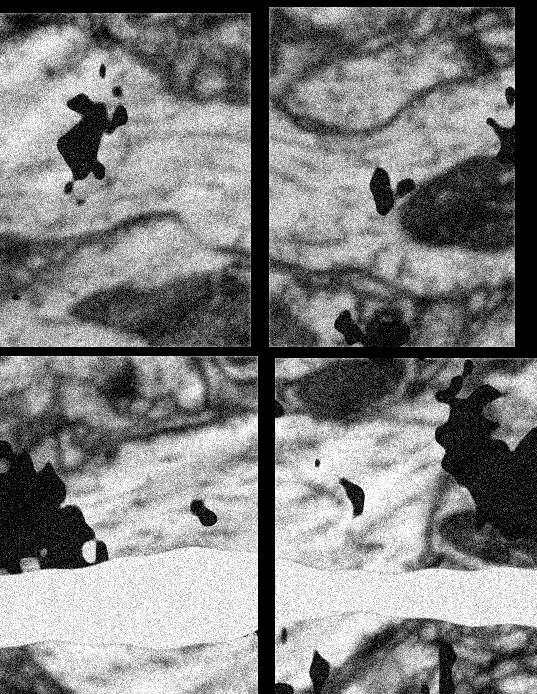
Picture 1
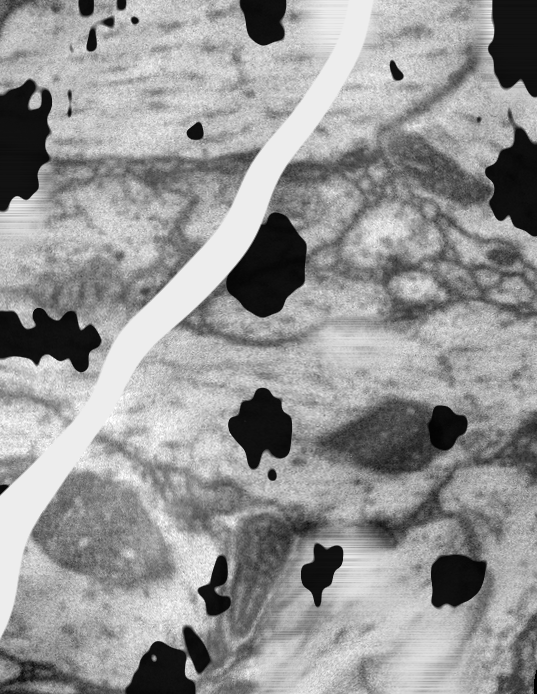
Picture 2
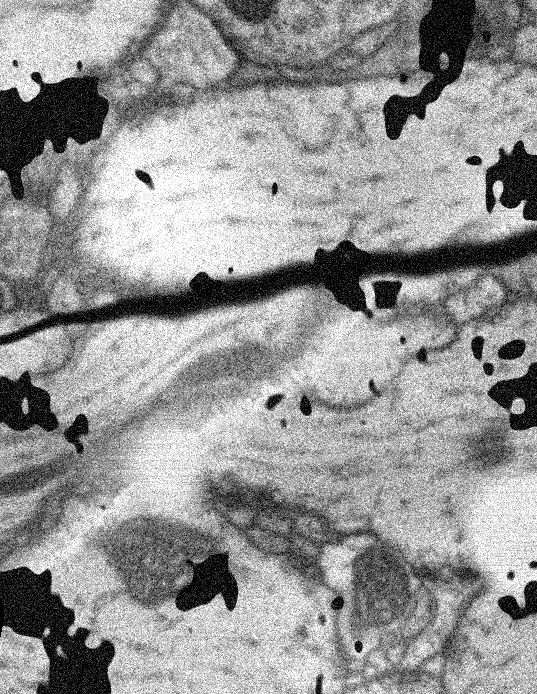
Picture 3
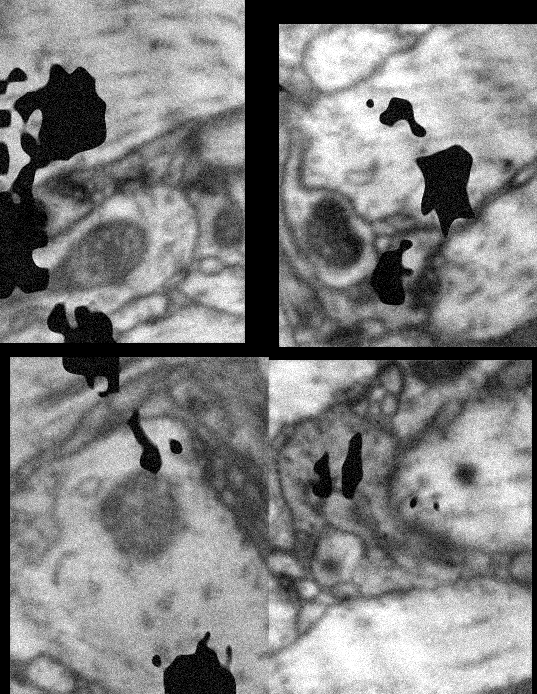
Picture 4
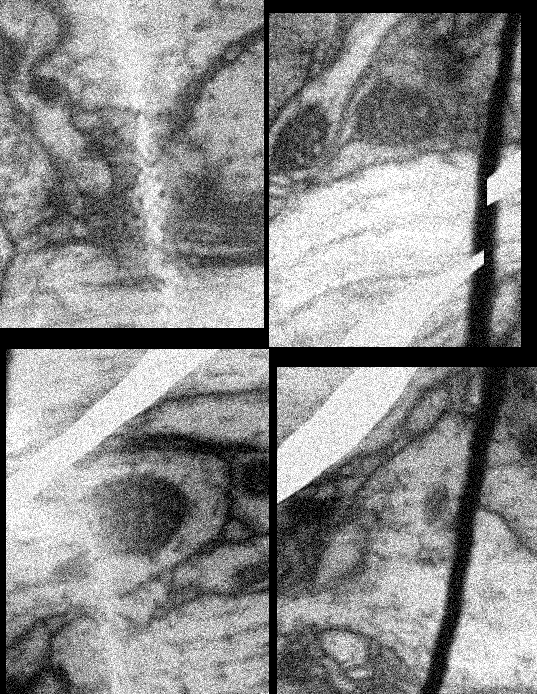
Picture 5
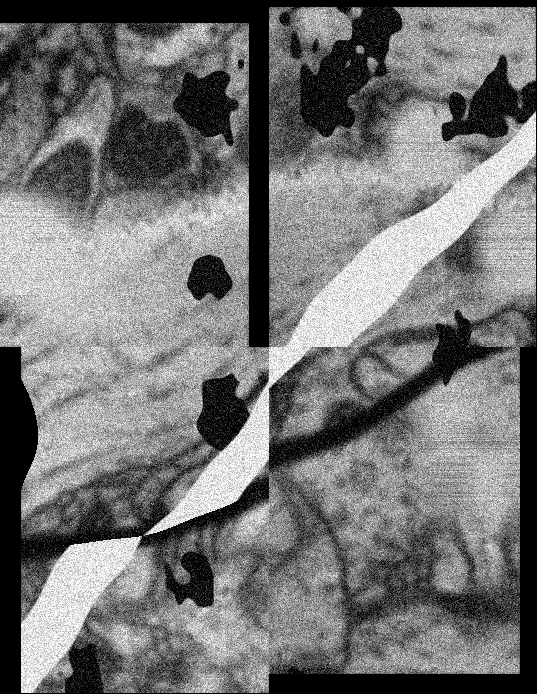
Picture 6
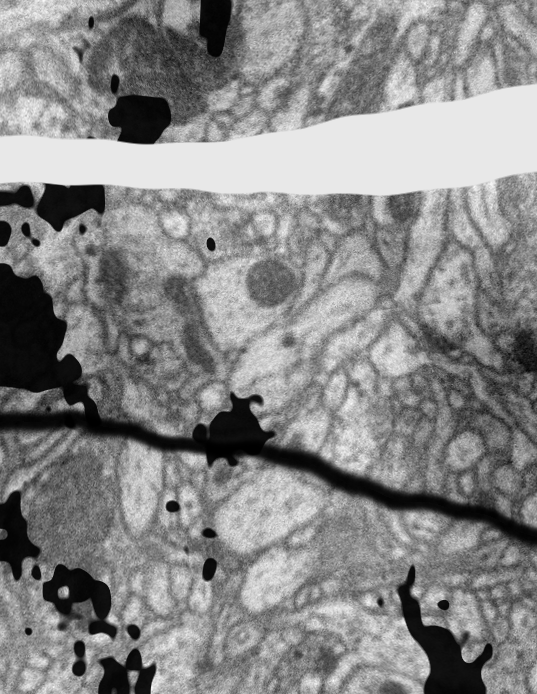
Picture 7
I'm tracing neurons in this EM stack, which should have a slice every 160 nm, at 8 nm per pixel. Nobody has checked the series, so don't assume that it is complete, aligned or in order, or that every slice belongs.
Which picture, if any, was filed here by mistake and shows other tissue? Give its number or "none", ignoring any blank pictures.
7

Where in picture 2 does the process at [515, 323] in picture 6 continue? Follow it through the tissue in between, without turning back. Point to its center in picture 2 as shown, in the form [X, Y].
[414, 289]

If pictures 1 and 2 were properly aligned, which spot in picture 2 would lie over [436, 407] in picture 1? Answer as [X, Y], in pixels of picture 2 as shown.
[390, 6]

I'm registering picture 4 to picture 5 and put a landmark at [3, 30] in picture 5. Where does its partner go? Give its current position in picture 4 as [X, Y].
[296, 129]

